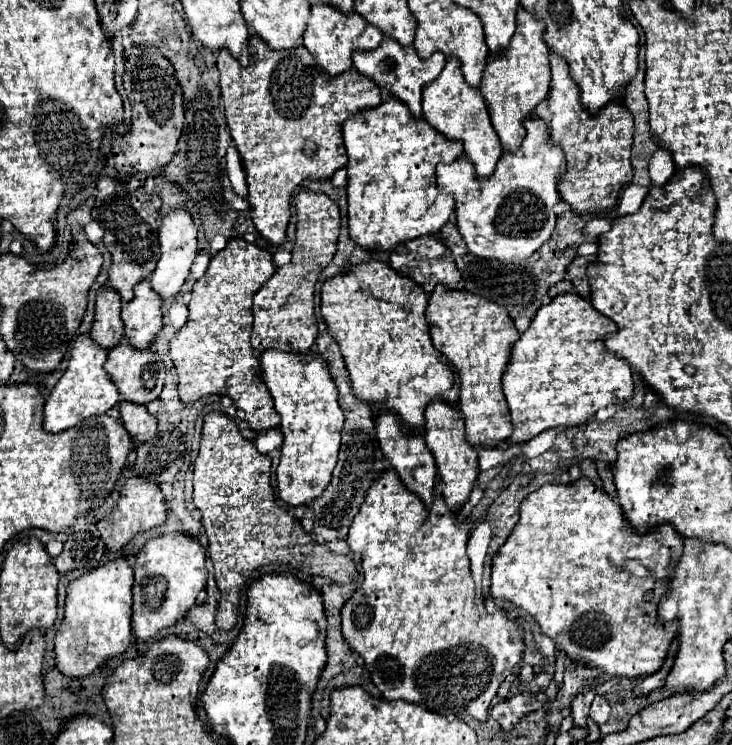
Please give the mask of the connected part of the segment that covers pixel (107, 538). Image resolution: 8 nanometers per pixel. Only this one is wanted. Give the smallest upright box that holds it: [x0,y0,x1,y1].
[97,478,167,550]

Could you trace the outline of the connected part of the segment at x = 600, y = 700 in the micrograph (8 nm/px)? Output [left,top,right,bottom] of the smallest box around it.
[589,696,611,724]

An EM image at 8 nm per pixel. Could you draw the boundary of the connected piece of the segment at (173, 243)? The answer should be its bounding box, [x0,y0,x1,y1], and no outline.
[151,208,197,302]

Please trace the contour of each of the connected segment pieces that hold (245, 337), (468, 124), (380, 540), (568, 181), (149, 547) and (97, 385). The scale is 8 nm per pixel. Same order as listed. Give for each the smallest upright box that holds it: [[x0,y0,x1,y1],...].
[[169,238,279,432],[423,56,503,178],[343,470,525,720],[535,52,633,214],[133,532,207,640],[43,334,119,434]]

